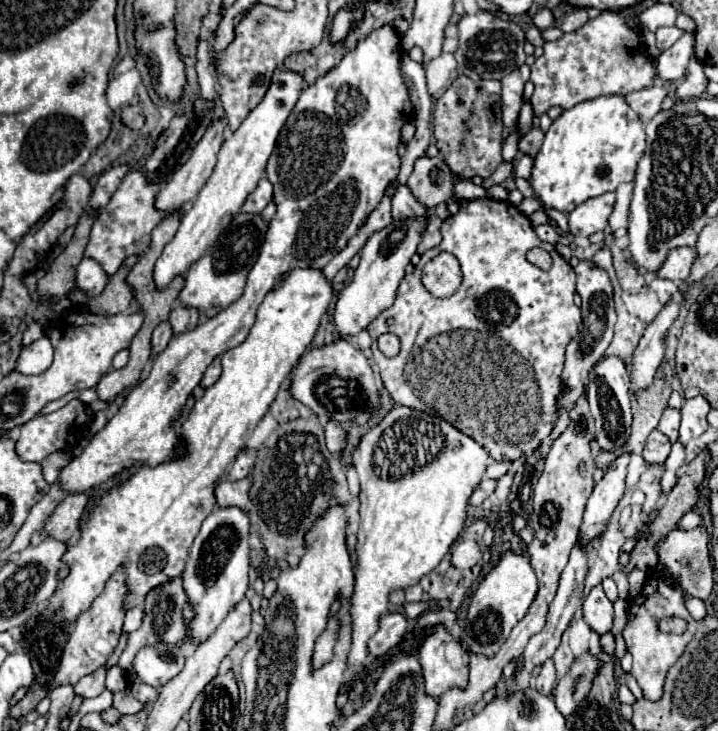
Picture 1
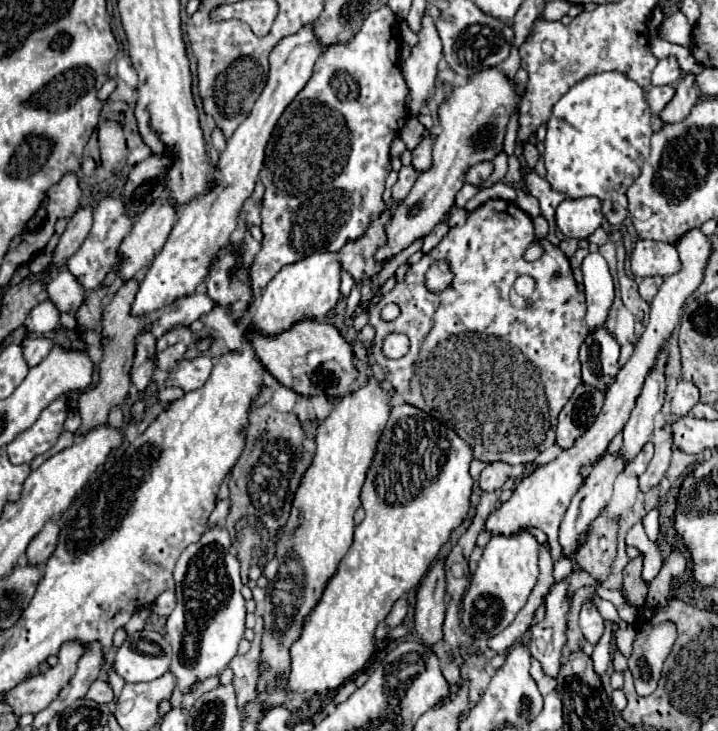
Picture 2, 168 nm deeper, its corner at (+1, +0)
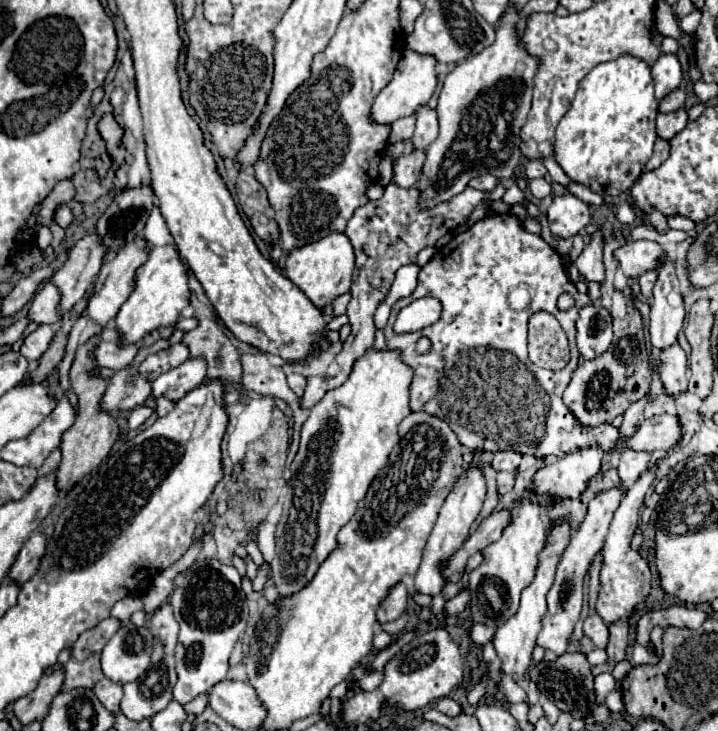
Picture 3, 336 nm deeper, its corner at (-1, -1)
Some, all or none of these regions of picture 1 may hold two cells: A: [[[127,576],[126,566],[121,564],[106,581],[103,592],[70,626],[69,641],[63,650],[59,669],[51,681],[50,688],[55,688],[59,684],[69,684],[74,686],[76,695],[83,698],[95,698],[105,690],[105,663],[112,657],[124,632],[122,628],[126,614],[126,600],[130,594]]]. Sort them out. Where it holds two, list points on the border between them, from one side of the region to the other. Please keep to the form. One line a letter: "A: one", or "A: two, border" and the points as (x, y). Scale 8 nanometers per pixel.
A: two, border (104, 666), (100, 666), (93, 672), (83, 676), (73, 685)

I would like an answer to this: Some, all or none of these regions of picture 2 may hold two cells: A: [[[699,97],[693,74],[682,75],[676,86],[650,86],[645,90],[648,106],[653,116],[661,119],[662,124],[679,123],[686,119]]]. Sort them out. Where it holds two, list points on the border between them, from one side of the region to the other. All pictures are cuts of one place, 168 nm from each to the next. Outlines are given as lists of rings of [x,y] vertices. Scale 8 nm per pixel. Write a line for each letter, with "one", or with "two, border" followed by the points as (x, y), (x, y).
A: two, border (675, 86), (673, 97), (659, 111), (657, 116)

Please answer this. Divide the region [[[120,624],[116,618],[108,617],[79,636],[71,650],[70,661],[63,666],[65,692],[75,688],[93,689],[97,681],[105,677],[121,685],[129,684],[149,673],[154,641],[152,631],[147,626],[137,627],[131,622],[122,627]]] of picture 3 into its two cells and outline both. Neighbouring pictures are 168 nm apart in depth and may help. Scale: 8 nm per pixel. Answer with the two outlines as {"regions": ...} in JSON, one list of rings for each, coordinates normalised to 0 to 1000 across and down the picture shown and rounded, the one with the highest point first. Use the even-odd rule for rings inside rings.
{"regions":[[[[150,844],[110,870],[99,889],[97,904],[88,911],[91,947],[104,941],[130,943],[135,932],[146,927],[141,914],[141,892],[164,865],[167,854],[162,845]]],[[[178,851],[177,856],[167,858],[141,892],[141,914],[145,925],[169,937],[195,930],[195,926],[208,921],[210,915],[213,877],[214,869],[205,856],[191,858]]]]}

